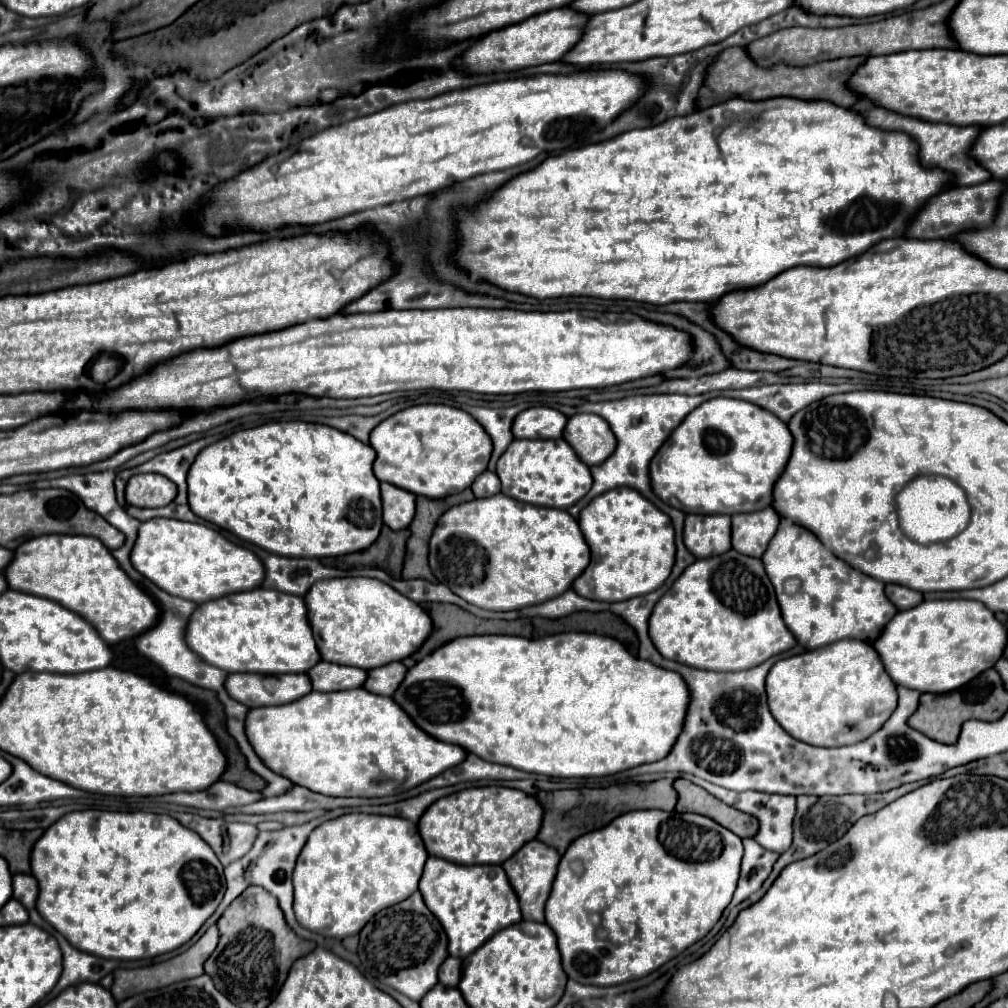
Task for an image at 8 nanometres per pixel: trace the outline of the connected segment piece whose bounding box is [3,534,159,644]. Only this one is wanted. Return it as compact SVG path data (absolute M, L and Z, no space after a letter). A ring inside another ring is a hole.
M43 534L25 540L3 570L11 590L59 602L87 620L107 644L117 644L145 632L157 622L159 608L117 564L101 540L73 534Z

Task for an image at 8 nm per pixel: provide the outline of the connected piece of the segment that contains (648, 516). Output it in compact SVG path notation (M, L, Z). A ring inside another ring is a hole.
M633 488L609 490L589 502L581 516L579 528L591 550L587 570L573 582L573 590L589 600L623 602L657 590L671 574L675 562L675 538L669 516L657 510Z

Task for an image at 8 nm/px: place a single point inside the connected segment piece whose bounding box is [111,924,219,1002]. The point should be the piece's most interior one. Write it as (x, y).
(189, 964)

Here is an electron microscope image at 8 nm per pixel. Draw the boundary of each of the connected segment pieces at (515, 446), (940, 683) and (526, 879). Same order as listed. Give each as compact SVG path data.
M513 440L497 462L497 476L503 484L503 494L533 506L567 510L591 490L589 466L577 460L569 444L559 440Z
M929 600L897 612L873 642L887 674L899 686L947 694L967 684L1003 656L1007 646L1005 626L975 600Z
M531 840L529 844L525 844L517 854L513 854L507 862L503 862L503 868L509 876L511 886L515 888L519 902L521 902L521 912L523 912L523 920L533 920L533 922L545 922L543 916L543 908L545 902L549 898L551 892L551 884L555 880L557 874L557 864L559 864L561 856L553 846L541 844L539 840Z

